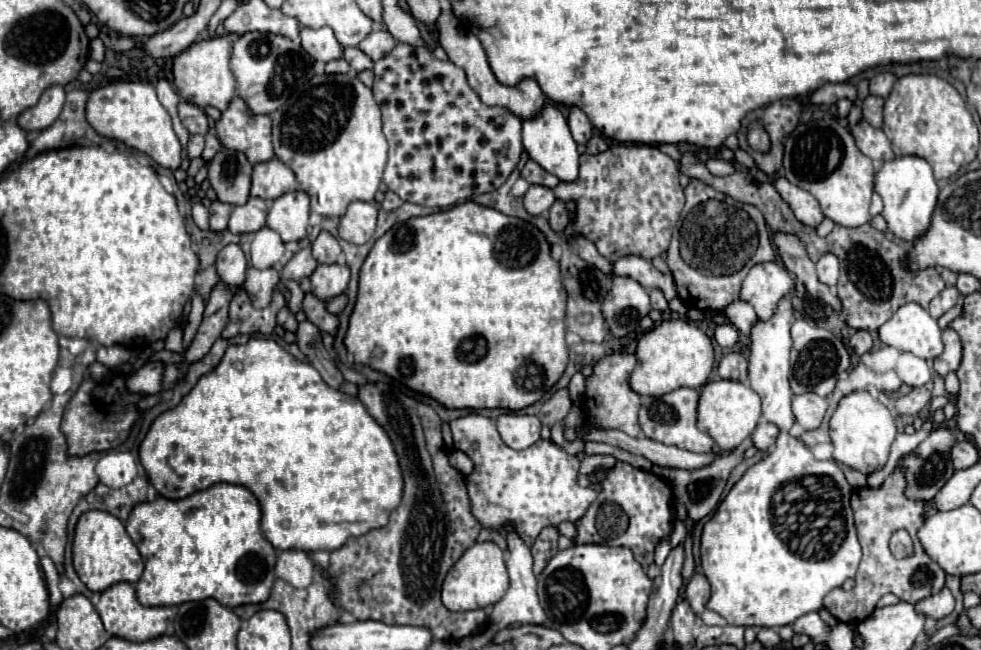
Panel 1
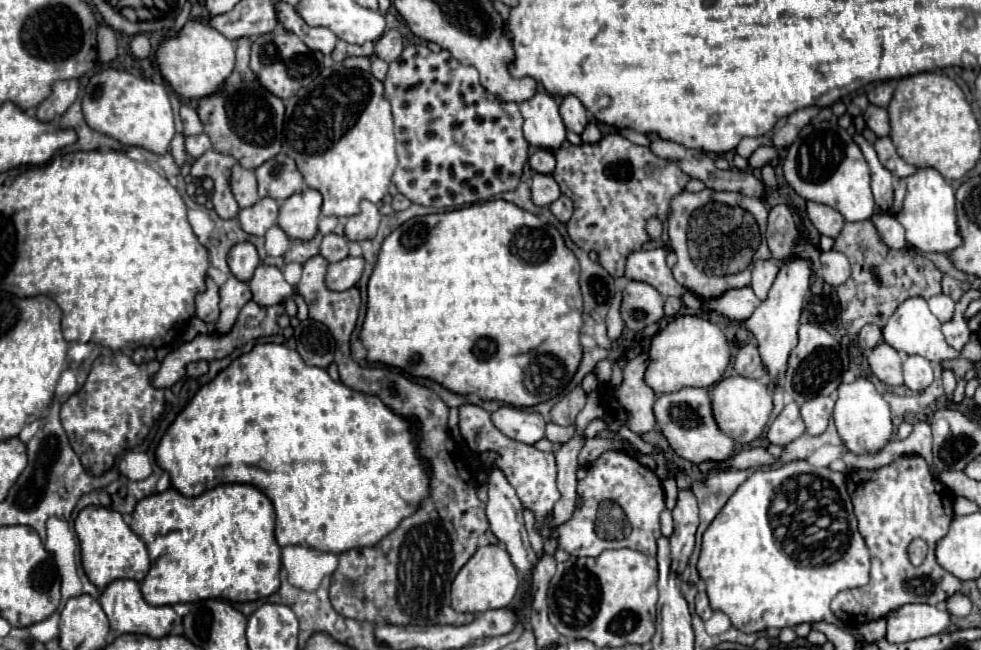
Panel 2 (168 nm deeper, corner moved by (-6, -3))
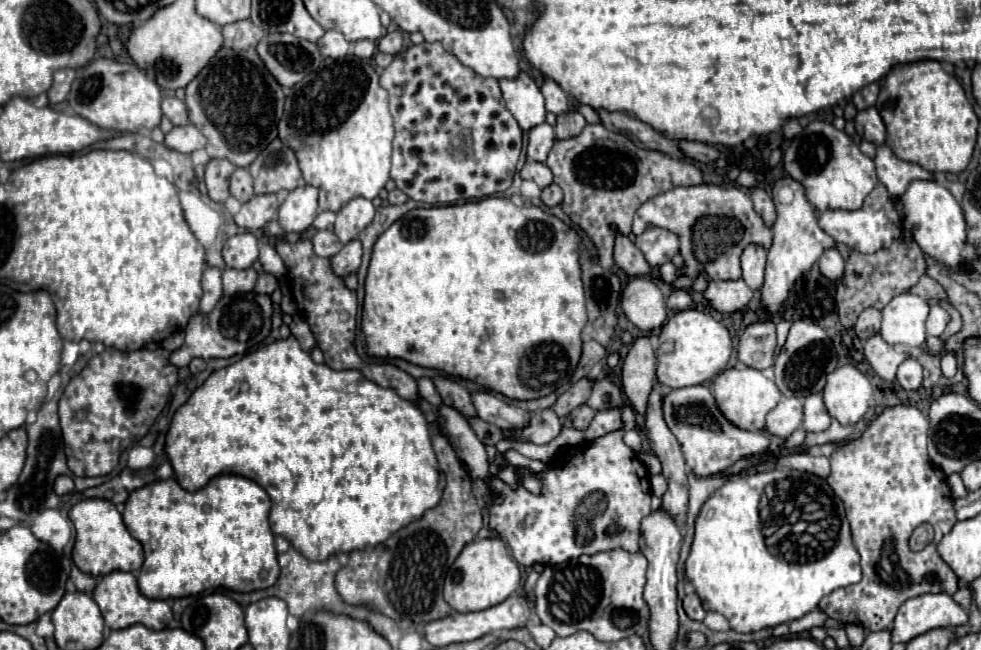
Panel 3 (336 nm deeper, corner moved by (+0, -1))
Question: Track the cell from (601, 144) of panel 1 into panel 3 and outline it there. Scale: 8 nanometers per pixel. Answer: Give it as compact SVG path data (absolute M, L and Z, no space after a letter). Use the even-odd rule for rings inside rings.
M563 112L557 116L557 124L555 124L555 136L559 140L565 140L565 138L571 138L571 136L577 136L583 128L585 128L585 118L579 114L579 112Z

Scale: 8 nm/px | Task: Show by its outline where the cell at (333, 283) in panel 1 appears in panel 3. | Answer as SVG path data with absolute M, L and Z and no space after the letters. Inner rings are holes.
M351 240L347 242L341 252L337 252L333 258L331 258L331 266L333 266L333 272L337 276L349 276L351 272L355 272L361 264L361 242L359 240Z

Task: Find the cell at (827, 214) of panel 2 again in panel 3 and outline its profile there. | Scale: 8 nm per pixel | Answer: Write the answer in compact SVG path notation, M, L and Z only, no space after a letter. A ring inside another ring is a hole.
M877 184L873 192L865 198L863 206L857 210L827 210L819 216L819 226L839 244L845 244L851 250L873 254L881 248L887 248L893 244L893 240L903 236L901 218L895 210L895 204L883 184Z

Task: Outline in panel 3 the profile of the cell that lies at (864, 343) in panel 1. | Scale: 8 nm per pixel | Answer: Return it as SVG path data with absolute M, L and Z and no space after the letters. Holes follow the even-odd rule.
M865 308L861 314L859 314L859 320L855 324L855 334L861 338L861 340L867 340L871 338L873 334L877 334L881 328L881 312L877 308Z

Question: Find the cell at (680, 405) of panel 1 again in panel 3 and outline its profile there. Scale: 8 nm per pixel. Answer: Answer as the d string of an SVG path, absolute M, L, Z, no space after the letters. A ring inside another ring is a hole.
M703 384L671 390L663 400L663 416L679 440L685 462L695 476L715 476L743 456L765 452L771 444L771 438L765 432L749 432L731 424L717 408L713 392Z

